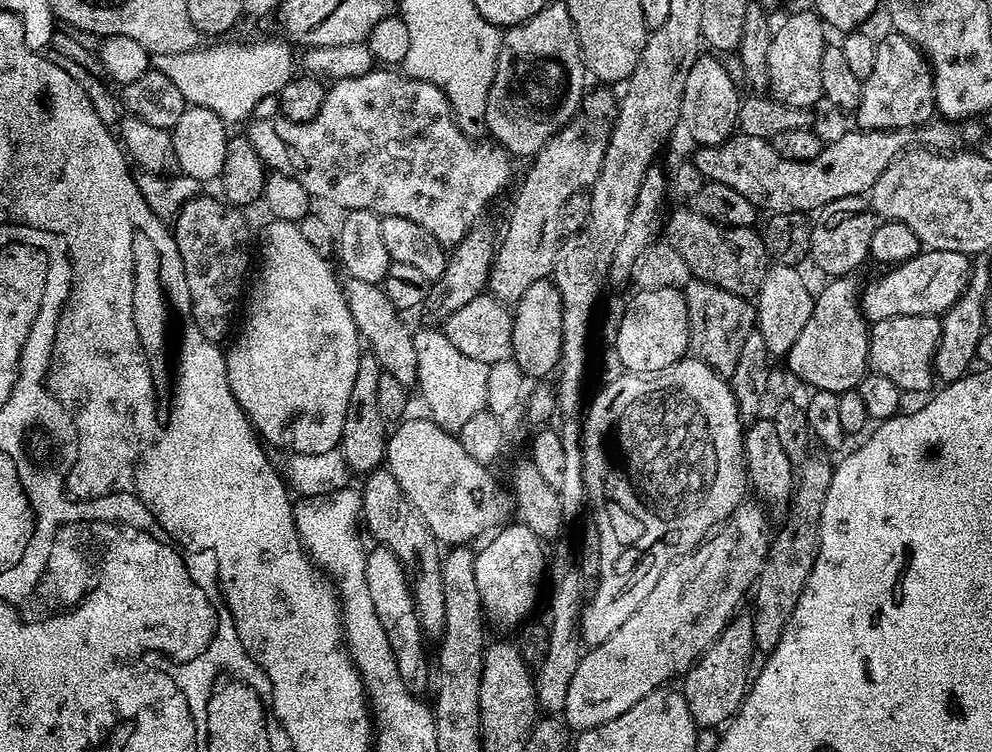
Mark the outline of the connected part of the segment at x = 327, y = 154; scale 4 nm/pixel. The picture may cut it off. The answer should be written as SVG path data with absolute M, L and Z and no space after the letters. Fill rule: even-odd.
M373 70L364 77L333 83L325 91L322 106L310 122L294 124L283 118L253 119L247 125L246 137L265 165L281 177L292 178L302 168L308 179L303 181L302 187L309 197L317 196L343 210L366 210L381 218L406 218L426 230L438 243L455 246L470 231L468 223L483 210L484 203L507 182L509 161L500 160L499 151L488 150L482 152L482 164L474 164L472 182L464 180L464 172L460 174L462 180L452 180L456 178L456 174L452 174L456 168L450 168L450 160L444 156L444 112L449 108L448 99L433 84L400 74L395 76L392 72L395 71ZM444 176L448 176L452 190L444 190Z

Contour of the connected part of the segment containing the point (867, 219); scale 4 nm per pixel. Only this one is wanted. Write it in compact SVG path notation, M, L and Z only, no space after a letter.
M847 196L819 209L816 218L812 224L811 263L816 263L828 278L852 276L855 268L869 259L870 238L874 238L878 223L869 201L864 196Z

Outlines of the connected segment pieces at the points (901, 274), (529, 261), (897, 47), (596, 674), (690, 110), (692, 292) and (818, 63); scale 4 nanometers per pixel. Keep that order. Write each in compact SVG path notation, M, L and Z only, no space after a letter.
M922 250L906 263L885 271L888 273L870 283L865 290L863 287L860 294L861 315L872 324L892 317L927 316L928 309L932 309L936 316L941 315L956 303L963 291L959 281L969 283L969 260L969 255L963 252Z
M596 86L589 96L587 93L582 100L584 120L577 119L559 129L556 135L551 140L547 140L543 148L531 157L529 164L532 165L529 166L528 173L525 174L524 181L521 182L520 189L517 190L516 197L508 208L508 221L504 224L504 237L500 240L500 249L495 249L490 260L486 288L496 300L515 302L519 300L523 292L530 290L530 286L534 286L534 282L545 279L551 273L558 247L558 236L550 229L553 227L556 216L560 214L561 208L571 196L577 195L581 190L592 185L603 162L604 150L607 148L608 136L611 134L618 105L617 97L615 95L612 97L608 92L611 91L607 87Z
M888 30L881 40L875 41L876 57L867 69L868 77L862 80L862 91L860 94L860 106L854 113L859 127L874 132L894 132L897 130L915 130L929 119L928 108L933 107L936 99L934 82L932 81L932 65L928 57L917 48L914 42L910 42L901 32Z
M741 502L741 504L733 510L732 515L729 516L727 520L723 521L707 539L697 544L691 552L671 561L668 567L653 579L651 588L645 591L644 598L634 610L634 614L630 614L625 620L619 621L619 623L609 631L613 632L610 633L593 652L586 653L585 651L583 655L579 657L579 664L577 669L573 672L573 677L570 678L569 688L566 690L565 704L562 709L563 723L567 725L572 732L574 730L573 733L579 734L588 732L591 728L597 728L606 722L610 722L614 718L618 718L618 714L626 714L626 710L630 710L630 706L634 706L634 702L646 698L646 694L650 694L658 688L665 687L665 685L669 683L667 680L670 679L671 676L677 675L676 677L679 677L681 674L687 672L688 669L704 655L704 651L706 651L706 649L708 649L708 647L722 634L722 630L731 622L733 616L737 615L739 608L736 607L743 602L744 591L746 591L747 588L749 591L749 589L755 585L756 581L759 580L760 572L764 569L764 561L768 558L768 545L770 543L770 532L768 536L768 520L764 517L763 510L765 511L765 509L761 507L759 503L756 504Z
M700 54L686 74L685 90L682 92L679 127L696 146L723 144L733 135L740 114L741 93L736 93L732 76L719 64L712 54Z
M689 279L689 284L682 288L682 312L686 317L686 348L705 368L711 369L721 378L728 378L735 368L740 347L749 339L754 328L754 308L747 304L744 296L735 296L713 284L702 280Z
M815 11L796 12L781 28L772 33L768 55L768 88L775 99L795 108L811 109L812 104L821 103L822 56L826 47L824 32L826 25Z

